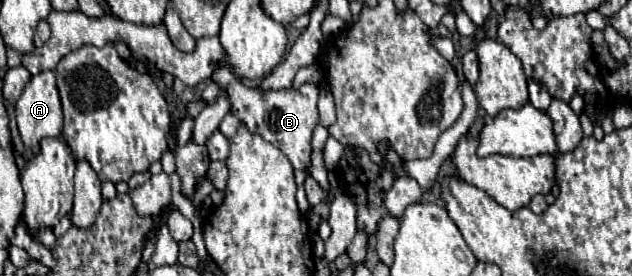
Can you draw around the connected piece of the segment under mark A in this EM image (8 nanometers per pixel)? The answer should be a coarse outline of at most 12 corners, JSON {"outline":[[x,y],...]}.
{"outline":[[40,71],[16,101],[24,145],[62,131],[56,71]]}

